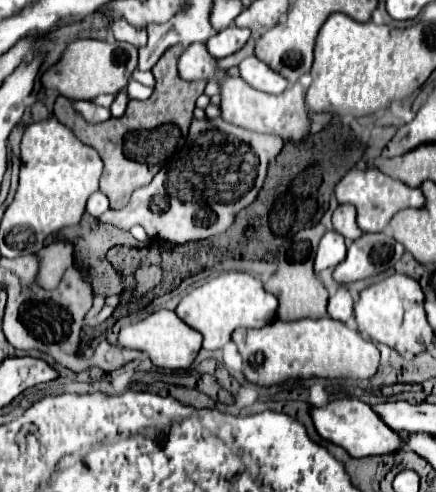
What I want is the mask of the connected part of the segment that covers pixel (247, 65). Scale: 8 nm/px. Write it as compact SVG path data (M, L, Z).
M248 57L240 63L240 77L250 83L254 89L266 91L266 93L282 93L290 83L272 71L266 63L262 63L258 57Z

